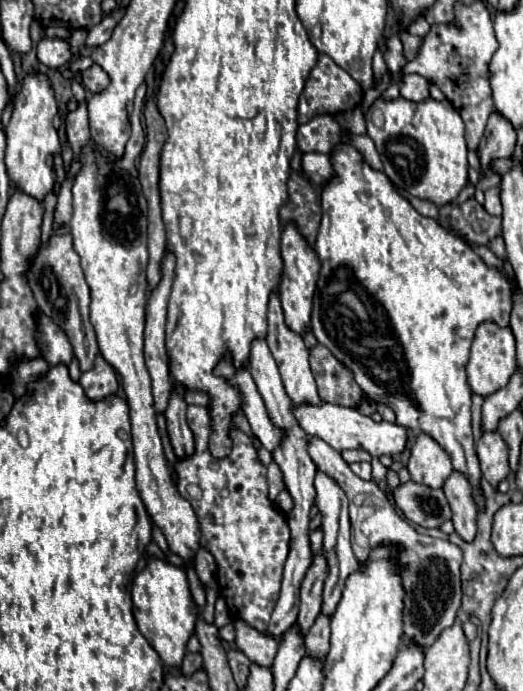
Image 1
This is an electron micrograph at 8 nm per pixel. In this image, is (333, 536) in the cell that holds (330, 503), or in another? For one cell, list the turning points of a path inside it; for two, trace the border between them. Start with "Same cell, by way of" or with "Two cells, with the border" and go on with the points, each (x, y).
Same cell, by way of (332, 520)

